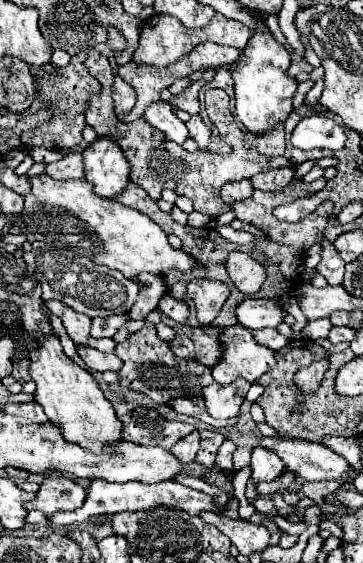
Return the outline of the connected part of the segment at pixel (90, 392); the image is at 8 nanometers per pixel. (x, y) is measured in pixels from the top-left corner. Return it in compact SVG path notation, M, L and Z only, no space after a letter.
M50 335L38 343L38 349L30 357L30 377L36 383L36 401L42 405L48 419L62 429L66 441L76 443L92 453L112 451L112 443L120 441L122 421L118 421L112 403L100 391L96 379L68 359L60 347L60 341Z

